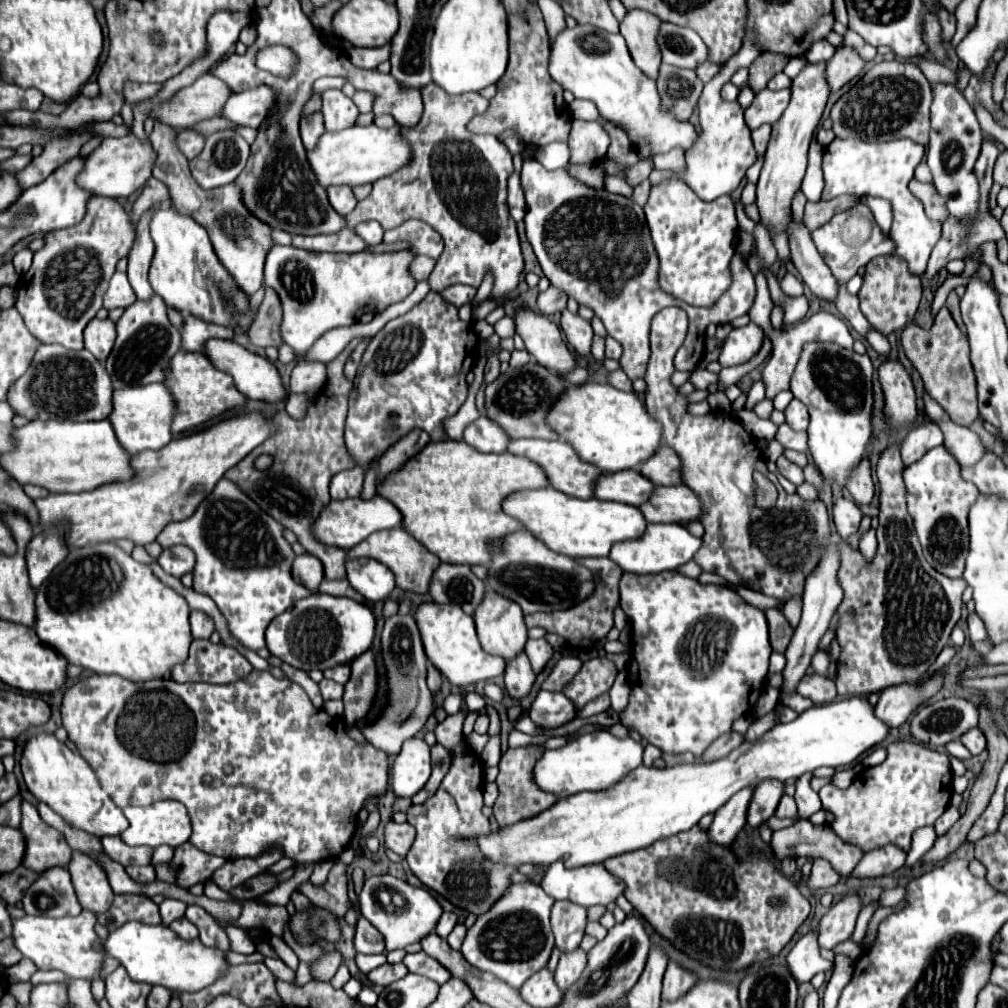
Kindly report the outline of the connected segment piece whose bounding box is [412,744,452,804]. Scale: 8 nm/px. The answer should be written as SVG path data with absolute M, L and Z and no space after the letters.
M440 744L432 746L432 776L426 782L426 786L418 794L412 796L414 804L422 804L424 800L428 800L434 794L434 790L440 786L442 778L446 776L448 768L450 768L450 760L452 760L450 752L444 746L440 746Z

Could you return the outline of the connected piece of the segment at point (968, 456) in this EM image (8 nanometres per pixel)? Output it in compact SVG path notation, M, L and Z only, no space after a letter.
M924 394L924 410L940 426L940 430L944 434L944 448L962 466L970 466L970 464L974 464L974 462L978 462L982 458L986 446L980 440L980 436L976 432L972 432L970 428L954 424L950 420L950 416L928 394Z

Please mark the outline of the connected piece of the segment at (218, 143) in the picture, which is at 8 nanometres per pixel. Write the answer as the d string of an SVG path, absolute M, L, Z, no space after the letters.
M234 130L214 132L206 138L204 150L190 160L190 170L194 180L206 190L226 186L244 170L248 154L248 142Z

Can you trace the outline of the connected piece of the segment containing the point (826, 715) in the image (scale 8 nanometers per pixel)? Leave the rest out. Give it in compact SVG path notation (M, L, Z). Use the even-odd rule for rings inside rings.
M860 696L842 698L824 706L812 706L810 710L802 712L796 720L788 724L778 724L772 730L768 730L760 740L752 744L742 744L736 750L732 750L726 758L716 762L692 762L692 764L678 764L672 768L646 768L638 766L636 770L630 770L628 776L624 776L616 786L610 786L608 790L596 790L596 792L580 792L568 798L560 798L554 806L548 810L524 818L520 822L514 822L506 828L498 828L496 832L490 832L482 838L476 838L480 852L498 864L508 866L520 866L520 864L534 864L548 868L552 862L562 860L568 868L578 868L586 864L600 864L606 858L612 858L616 854L640 850L644 846L654 844L656 840L674 836L682 830L690 830L698 820L708 814L716 812L720 806L724 806L738 790L744 786L756 786L766 778L776 780L790 780L796 776L802 776L804 772L814 772L820 766L846 766L854 762L862 752L878 746L886 736L890 728L880 722L874 714L874 706Z

